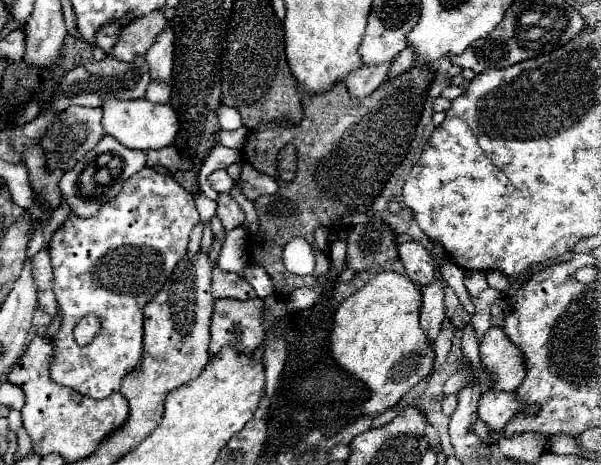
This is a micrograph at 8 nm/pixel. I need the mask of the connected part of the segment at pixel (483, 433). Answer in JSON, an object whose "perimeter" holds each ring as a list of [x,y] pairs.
{"perimeter":[[[476,420],[472,430],[474,430],[474,432],[476,432],[476,436],[478,436],[480,440],[484,440],[486,444],[496,444],[496,440],[492,438],[492,434],[490,434],[490,428],[488,428],[488,424],[486,424],[486,422],[482,422],[482,420]]]}

